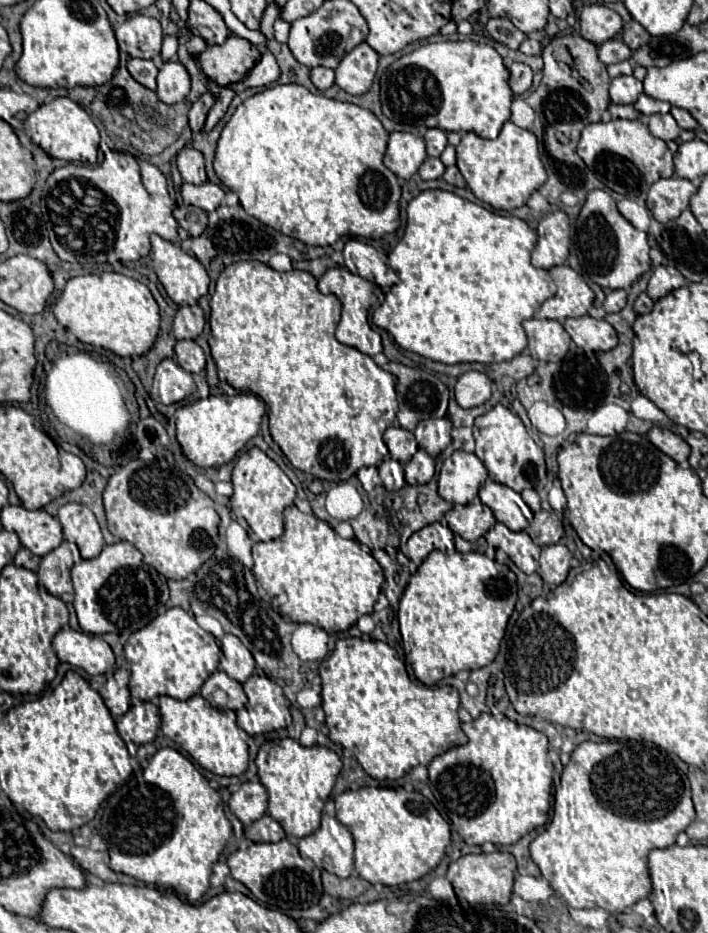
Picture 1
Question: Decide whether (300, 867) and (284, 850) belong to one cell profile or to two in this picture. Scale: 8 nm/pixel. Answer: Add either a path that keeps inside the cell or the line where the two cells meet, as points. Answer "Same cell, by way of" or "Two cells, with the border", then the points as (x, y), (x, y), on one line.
Same cell, by way of (291, 859)

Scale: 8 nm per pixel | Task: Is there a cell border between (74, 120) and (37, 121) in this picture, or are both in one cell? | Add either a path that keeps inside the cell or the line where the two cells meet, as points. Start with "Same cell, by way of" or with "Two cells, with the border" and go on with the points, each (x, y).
Same cell, by way of (48, 117)

